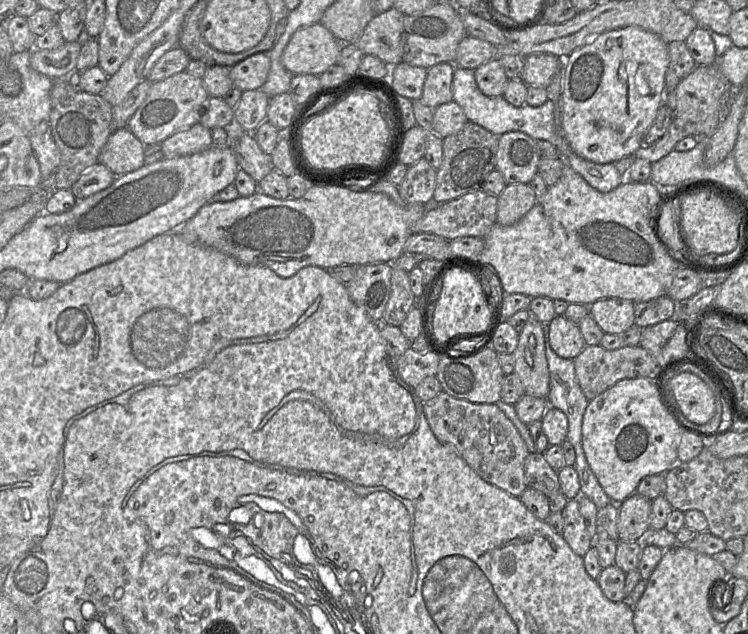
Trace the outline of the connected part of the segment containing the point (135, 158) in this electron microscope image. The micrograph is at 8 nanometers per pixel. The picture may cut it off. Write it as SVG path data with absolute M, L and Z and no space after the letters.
M123 127L110 135L99 155L99 163L106 165L117 177L145 165L144 152L145 145L128 127Z

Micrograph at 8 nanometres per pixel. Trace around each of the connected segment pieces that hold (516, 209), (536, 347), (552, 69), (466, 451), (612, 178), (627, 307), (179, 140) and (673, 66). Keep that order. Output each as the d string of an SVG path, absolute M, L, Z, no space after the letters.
M507 184L498 196L496 223L502 226L515 224L535 203L536 196L529 184Z
M532 314L519 333L518 345L513 352L514 373L520 378L527 395L547 398L550 374L545 355L542 323Z
M534 53L525 58L522 81L528 86L545 88L562 69L564 59L549 53Z
M443 390L431 400L428 400L423 403L423 411L428 421L428 424L434 433L435 437L442 443L445 443L452 447L460 457L462 457L465 462L486 482L496 485L497 487L507 491L509 494L513 496L519 497L522 492L526 489L527 485L525 482L525 459L529 454L529 451L526 447L524 440L522 439L519 431L512 423L512 421L505 415L505 413L495 404L487 404L487 403L472 403L467 400L461 400L452 397L448 393Z
M570 148L568 162L573 170L580 174L587 183L602 193L610 192L623 183L614 163L598 164L575 154Z
M621 298L601 299L589 306L589 314L604 333L621 335L635 324L635 303Z
M201 123L176 132L160 144L164 158L191 155L212 146L211 130Z
M685 41L668 44L669 65L666 71L666 94L672 93L678 84L697 67Z

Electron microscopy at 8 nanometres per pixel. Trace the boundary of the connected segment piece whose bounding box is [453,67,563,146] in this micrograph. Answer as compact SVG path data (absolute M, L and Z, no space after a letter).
M455 67L453 75L453 101L465 112L470 122L476 123L496 136L509 131L521 131L535 140L546 140L554 146L560 137L563 137L555 125L552 100L547 100L542 106L532 107L527 103L521 107L515 107L504 99L503 96L488 97L479 89L474 75L475 69Z

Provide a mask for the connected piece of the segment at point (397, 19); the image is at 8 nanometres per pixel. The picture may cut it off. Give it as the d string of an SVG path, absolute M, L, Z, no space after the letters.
M396 8L375 15L354 42L364 55L380 58L390 67L402 62L402 34L405 15Z

